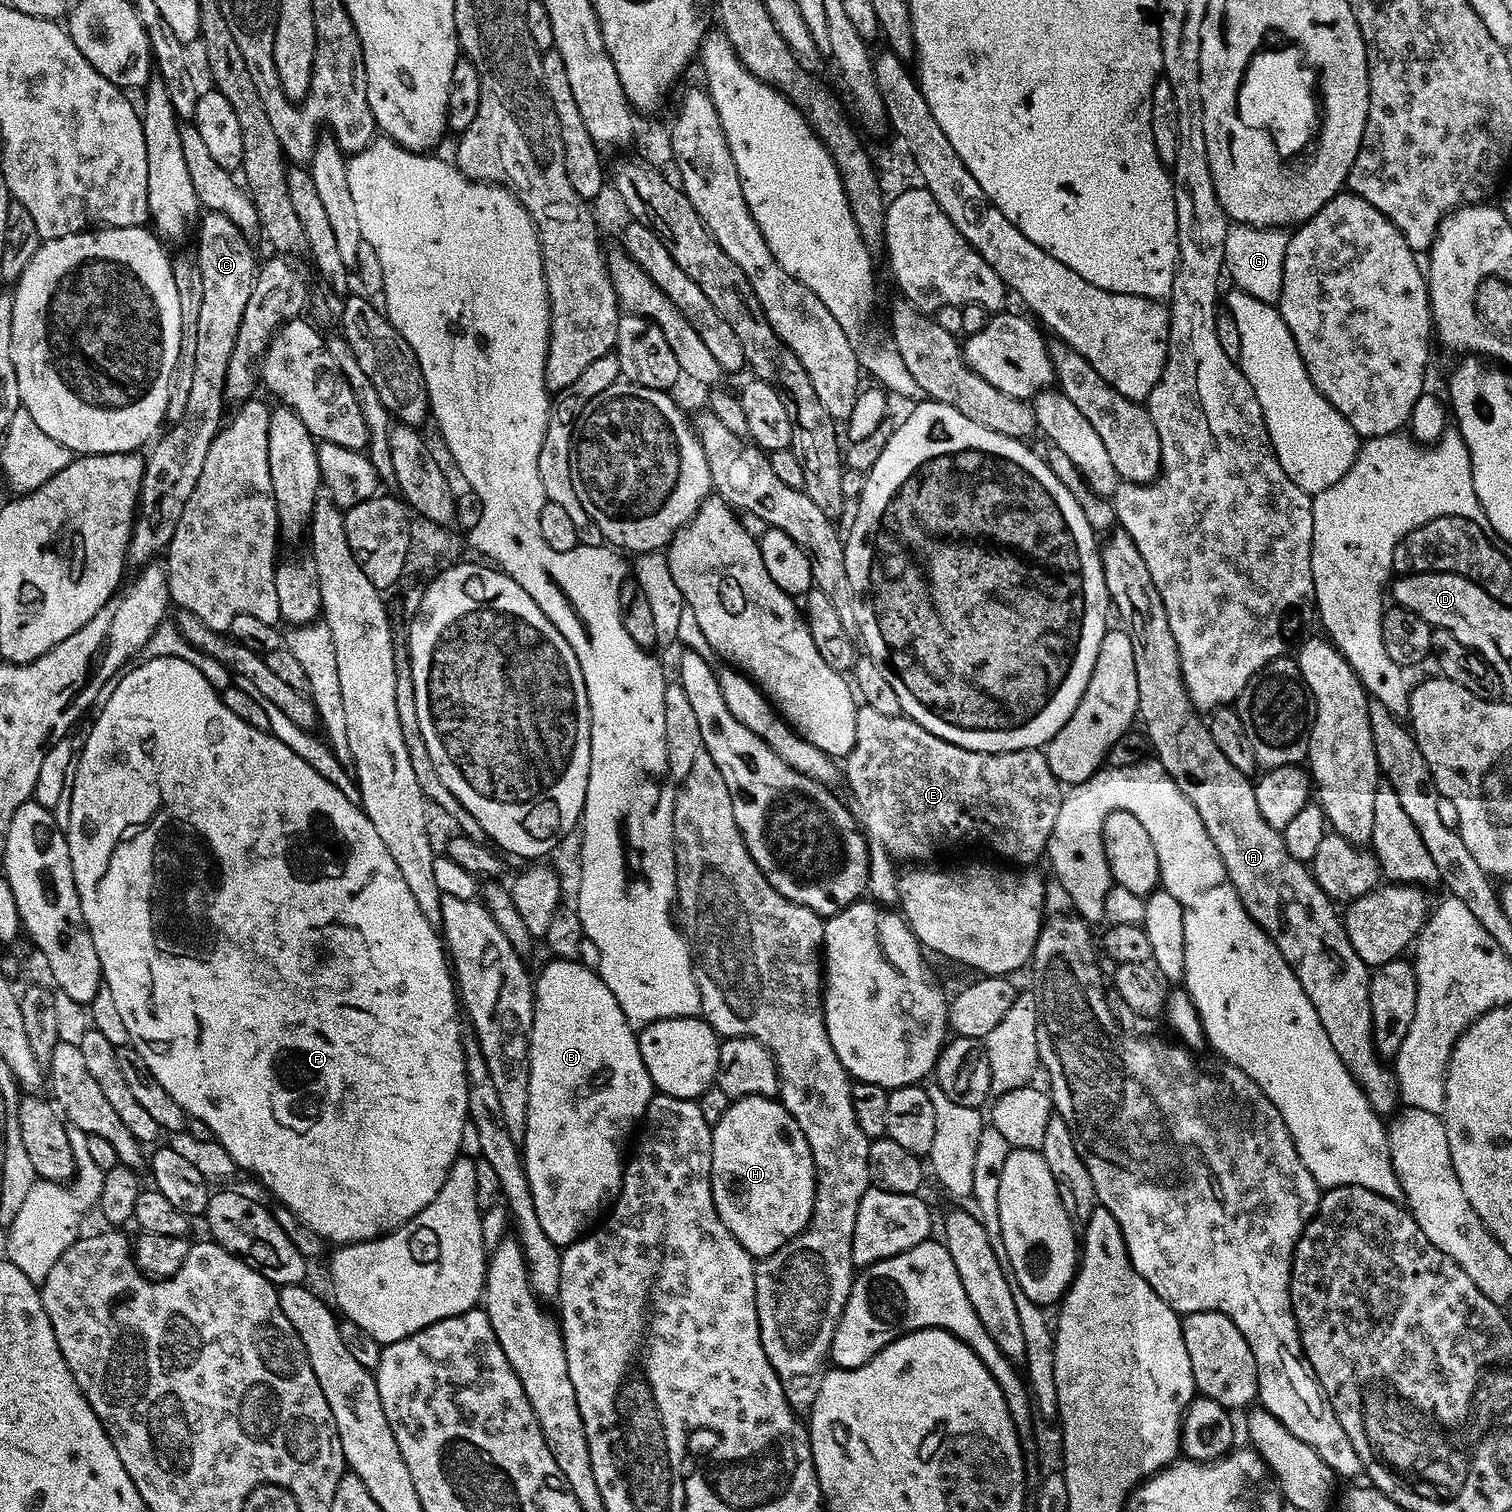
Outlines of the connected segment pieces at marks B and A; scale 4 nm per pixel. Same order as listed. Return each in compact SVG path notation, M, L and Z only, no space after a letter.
M555 958L549 959L549 964L540 972L540 977L537 975L534 980L534 1007L532 1009L532 1034L528 1041L528 1081L530 1082L530 1098L528 1099L528 1109L526 1110L526 1126L524 1127L524 1138L522 1141L522 1155L524 1158L524 1169L526 1170L526 1178L530 1182L530 1194L534 1198L534 1210L538 1210L538 1222L542 1222L542 1230L546 1230L546 1238L550 1238L550 1242L557 1246L567 1246L574 1240L580 1239L585 1231L584 1223L603 1206L604 1200L607 1202L615 1201L620 1194L620 1182L624 1179L625 1161L622 1157L624 1152L624 1136L628 1136L632 1132L632 1127L639 1125L644 1119L644 1112L648 1109L648 1103L652 1100L654 1089L652 1087L652 1079L646 1070L646 1066L642 1062L642 1054L640 1053L640 1042L637 1033L634 1031L628 1019L622 1014L622 1006L618 1002L618 998L614 998L614 994L610 994L610 990L606 986L606 982L602 982L599 971L592 971L579 960L558 960Z
M1116 530L1116 533L1105 544L1103 541L1100 548L1100 565L1104 567L1104 581L1106 582L1106 590L1108 591L1108 599L1111 607L1114 609L1115 615L1116 612L1120 615L1120 620L1124 623L1121 624L1123 631L1128 633L1130 642L1134 646L1134 674L1138 674L1138 706L1140 707L1138 720L1141 725L1144 723L1142 728L1148 737L1148 743L1151 751L1154 753L1155 759L1164 767L1164 771L1168 773L1168 777L1176 783L1178 790L1182 790L1182 794L1186 794L1186 798L1190 798L1194 810L1198 810L1198 816L1202 818L1202 824L1206 826L1206 832L1210 834L1210 842L1214 842L1214 846L1224 863L1224 875L1227 883L1231 884L1232 888L1240 896L1242 906L1248 911L1252 921L1264 929L1264 933L1272 939L1274 946L1278 946L1282 958L1286 958L1290 970L1294 970L1294 978L1298 978L1298 982L1302 982L1302 990L1306 990L1306 998L1310 998L1310 1003L1313 1004L1314 1010L1318 1010L1318 1018L1322 1022L1322 1030L1326 1030L1326 1036L1330 1038L1330 1046L1334 1046L1338 1058L1342 1058L1342 1066L1346 1066L1346 1070L1350 1070L1353 1078L1360 1083L1362 1094L1366 1094L1366 1102L1370 1102L1370 1106L1374 1111L1382 1118L1391 1117L1401 1107L1400 1091L1398 1090L1395 1071L1389 1065L1388 1068L1384 1065L1387 1063L1382 1059L1380 1053L1377 1052L1376 1043L1372 1041L1372 1007L1370 1006L1370 982L1368 981L1370 968L1364 964L1362 958L1355 953L1353 946L1351 946L1350 938L1347 937L1347 932L1344 929L1344 921L1341 913L1338 911L1337 905L1318 886L1318 882L1311 874L1309 865L1303 860L1296 860L1286 850L1283 831L1279 828L1271 828L1266 822L1266 818L1262 818L1262 810L1258 810L1258 798L1256 797L1253 781L1242 770L1238 770L1238 766L1234 766L1228 761L1226 754L1222 754L1222 750L1218 750L1218 746L1210 734L1207 723L1203 719L1200 721L1201 713L1188 696L1188 691L1184 685L1184 675L1180 669L1178 646L1174 642L1174 634L1170 634L1170 618L1166 618L1166 610L1162 606L1162 598L1150 578L1150 570L1146 570L1146 562L1142 562L1142 556L1138 554L1138 548L1134 546L1134 542L1129 538L1127 532Z

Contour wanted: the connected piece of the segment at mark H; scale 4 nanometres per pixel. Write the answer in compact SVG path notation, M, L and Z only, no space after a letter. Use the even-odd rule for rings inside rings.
M741 1096L733 1099L729 1103L726 1114L722 1114L720 1121L712 1125L712 1197L714 1198L714 1206L718 1210L718 1218L722 1218L722 1222L726 1226L726 1230L730 1230L730 1234L734 1234L734 1238L738 1238L740 1245L754 1258L763 1258L774 1254L774 1250L778 1250L788 1240L792 1240L798 1235L812 1217L816 1201L816 1167L812 1161L810 1146L805 1142L806 1134L798 1132L796 1140L791 1139L794 1127L791 1114L786 1111L779 1099L771 1096Z

